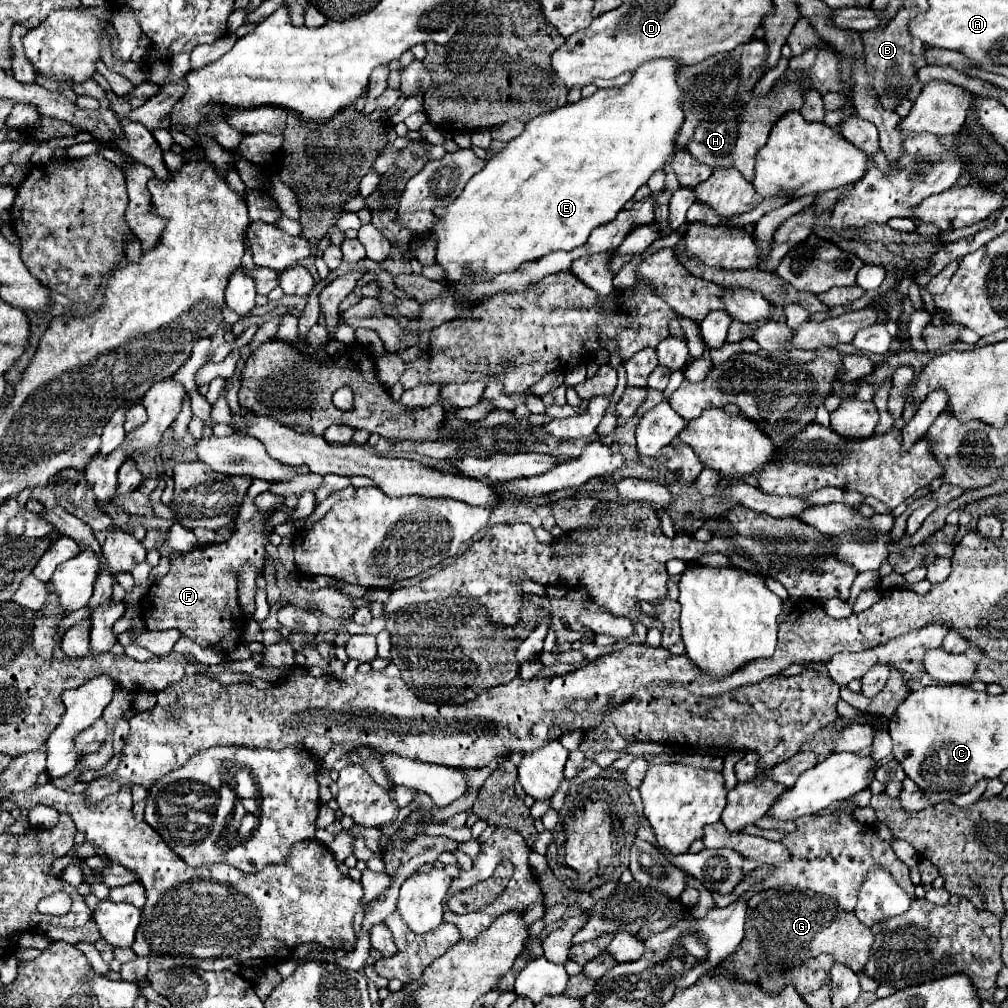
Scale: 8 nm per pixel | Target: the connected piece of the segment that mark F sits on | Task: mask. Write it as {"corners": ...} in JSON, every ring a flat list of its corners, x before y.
{"corners":[[246,500,236,518,236,530,230,540,222,544,212,544,206,548,196,548,192,552,172,552,170,572,154,582,142,600,142,618,148,630,164,631,176,628,182,636,192,638,200,646,216,648,228,652,236,648,240,632,244,626,244,614,238,606,238,580,236,574,242,564,250,562,256,570,264,564,264,546,268,538,264,536,264,520,252,500]]}

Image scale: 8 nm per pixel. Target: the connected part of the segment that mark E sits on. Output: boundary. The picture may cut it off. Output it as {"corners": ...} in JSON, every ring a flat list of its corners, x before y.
{"corners":[[676,58,654,60,640,66,622,88,598,88,590,98,532,118,520,136,510,140,470,178,450,206,436,210,440,226,432,230,432,236,438,244,436,260,444,268,446,278,458,282,464,268,470,272,486,270,490,276,512,272,520,264,544,254,582,246,596,226,614,220,634,192,656,170,662,170,666,160,676,152,676,138,684,124,686,94,678,82,680,70,682,64]]}

